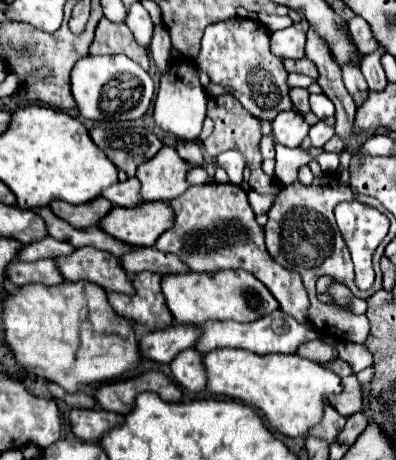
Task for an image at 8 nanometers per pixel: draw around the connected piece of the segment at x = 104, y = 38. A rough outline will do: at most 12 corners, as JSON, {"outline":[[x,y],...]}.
{"outline":[[101,18],[91,54],[125,54],[149,70],[149,54],[123,22]]}

